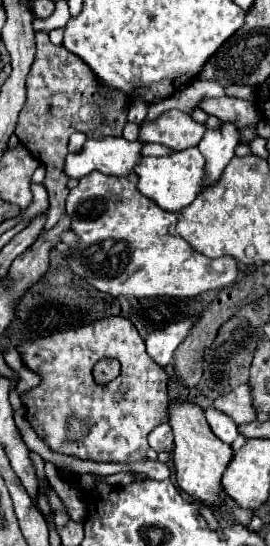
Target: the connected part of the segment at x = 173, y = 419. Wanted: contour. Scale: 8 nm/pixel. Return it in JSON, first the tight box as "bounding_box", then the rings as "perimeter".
{"bounding_box":[168,400,232,504],"perimeter":[[[170,400],[168,404],[168,424],[174,432],[174,468],[176,468],[176,480],[178,486],[192,494],[196,500],[202,500],[204,504],[218,504],[218,492],[222,490],[220,478],[232,460],[232,448],[228,444],[222,444],[206,424],[204,410],[198,404],[186,402],[186,400]]]}

